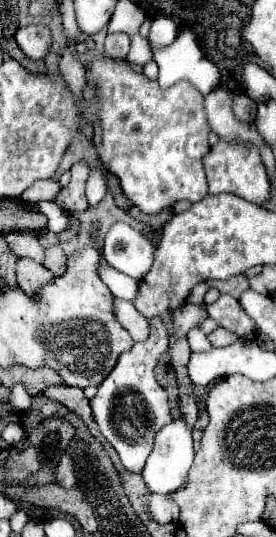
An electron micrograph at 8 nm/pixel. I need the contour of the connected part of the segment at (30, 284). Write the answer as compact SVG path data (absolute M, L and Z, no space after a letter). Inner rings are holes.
M19 258L17 260L17 284L27 292L27 294L37 294L41 286L49 284L53 280L53 274L37 262L31 262L29 258Z

